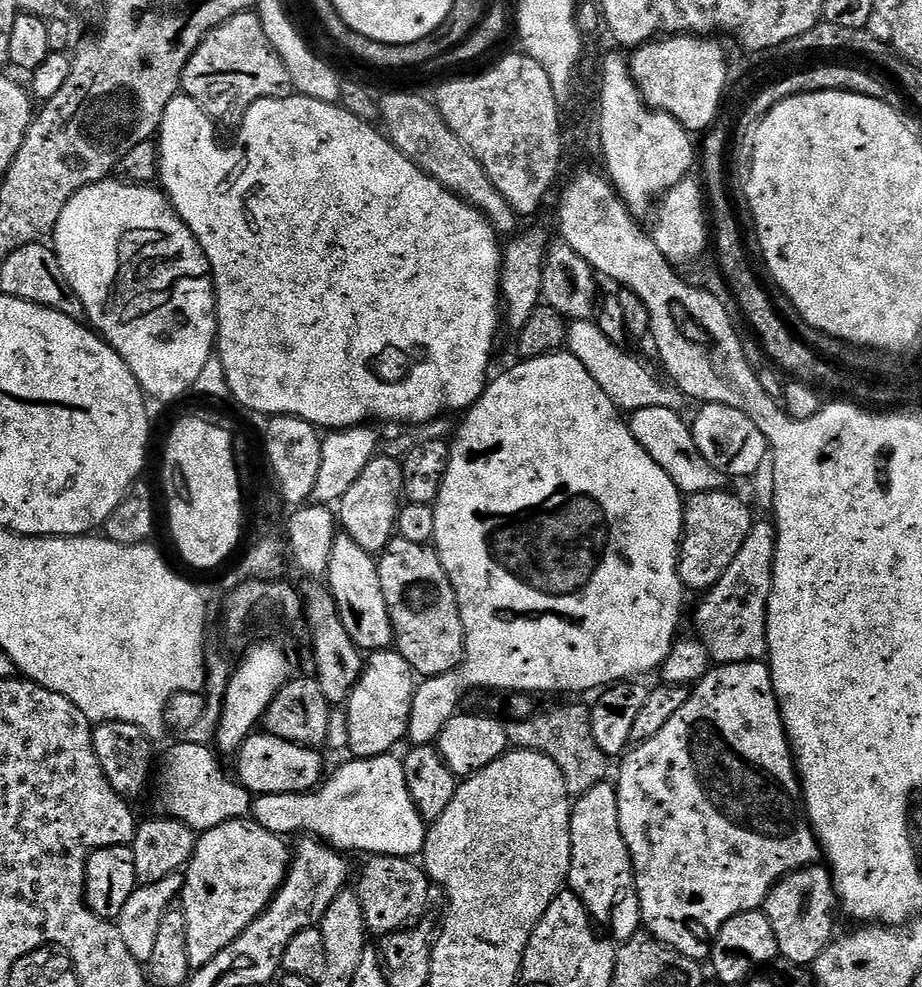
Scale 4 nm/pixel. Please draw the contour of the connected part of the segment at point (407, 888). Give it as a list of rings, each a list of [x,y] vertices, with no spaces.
[[[373,855],[360,876],[358,895],[362,902],[362,914],[366,918],[369,933],[383,938],[392,932],[402,932],[425,919],[428,908],[428,873],[415,859]]]

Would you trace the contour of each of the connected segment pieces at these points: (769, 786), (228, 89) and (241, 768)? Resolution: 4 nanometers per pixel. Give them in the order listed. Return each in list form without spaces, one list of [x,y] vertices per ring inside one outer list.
[[[764,662],[746,664],[722,664],[713,667],[692,688],[690,698],[659,734],[654,734],[650,742],[635,745],[619,761],[620,777],[614,780],[618,798],[618,826],[630,850],[632,869],[636,875],[636,889],[640,903],[640,922],[647,935],[660,940],[666,946],[681,952],[686,958],[707,961],[712,955],[712,944],[718,938],[722,926],[743,912],[754,912],[763,909],[770,890],[784,876],[797,872],[800,868],[810,868],[821,859],[820,841],[808,821],[808,812],[804,809],[804,794],[800,787],[800,777],[796,774],[796,762],[792,759],[792,745],[784,729],[784,719],[774,694],[772,669]]]
[[[255,11],[239,12],[200,43],[184,67],[180,87],[183,95],[194,98],[198,106],[207,105],[212,112],[233,114],[247,110],[259,100],[286,97],[294,92],[290,70],[286,70],[282,58],[270,46]]]
[[[253,734],[235,753],[236,772],[240,784],[256,796],[294,794],[313,791],[325,779],[324,760],[314,748],[286,742],[267,734]]]

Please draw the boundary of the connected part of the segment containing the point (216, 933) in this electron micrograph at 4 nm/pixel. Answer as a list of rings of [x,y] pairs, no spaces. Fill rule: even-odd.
[[[252,818],[226,821],[216,829],[199,833],[192,861],[183,873],[182,893],[182,911],[186,918],[186,954],[193,970],[209,964],[268,909],[269,902],[276,897],[288,876],[290,848],[284,844],[285,837],[264,829]]]

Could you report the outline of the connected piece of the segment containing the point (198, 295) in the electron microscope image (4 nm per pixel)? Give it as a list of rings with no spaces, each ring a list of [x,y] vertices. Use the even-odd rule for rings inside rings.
[[[109,178],[100,180],[96,184],[86,186],[66,202],[66,210],[62,210],[62,218],[58,218],[56,231],[50,237],[51,247],[56,253],[58,262],[62,262],[62,274],[66,274],[70,286],[74,286],[74,294],[82,298],[82,306],[87,323],[99,335],[103,336],[105,342],[119,354],[130,366],[134,378],[138,378],[140,389],[143,390],[145,397],[153,401],[161,400],[168,404],[171,400],[180,400],[189,391],[195,389],[200,373],[206,367],[208,359],[214,356],[216,347],[216,288],[212,284],[212,267],[208,265],[206,254],[198,242],[198,238],[182,222],[182,218],[177,214],[171,202],[159,187],[147,184],[125,184],[119,178]]]

